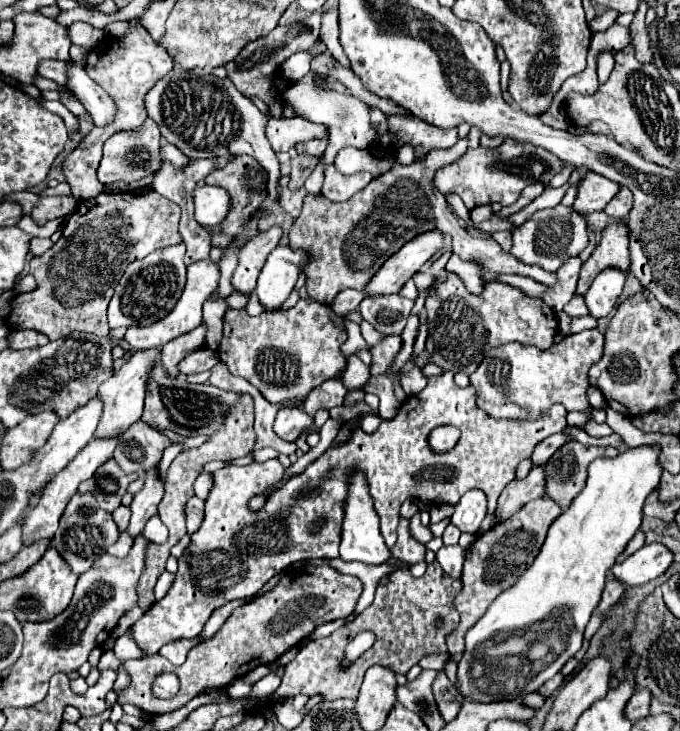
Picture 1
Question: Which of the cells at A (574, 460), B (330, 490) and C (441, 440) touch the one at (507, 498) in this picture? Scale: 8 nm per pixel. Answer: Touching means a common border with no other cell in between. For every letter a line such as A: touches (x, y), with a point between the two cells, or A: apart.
A: touches (545, 480)
B: touches (499, 497)
C: apart

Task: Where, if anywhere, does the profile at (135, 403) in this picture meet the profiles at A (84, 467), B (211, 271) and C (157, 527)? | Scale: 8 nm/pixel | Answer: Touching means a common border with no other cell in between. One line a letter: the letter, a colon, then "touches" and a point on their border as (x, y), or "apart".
A: touches (105, 438)
B: touches (147, 348)
C: apart

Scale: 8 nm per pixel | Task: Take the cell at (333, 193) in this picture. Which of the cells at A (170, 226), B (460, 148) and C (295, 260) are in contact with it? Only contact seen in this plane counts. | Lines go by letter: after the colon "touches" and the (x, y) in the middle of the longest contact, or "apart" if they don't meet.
A: apart
B: touches (348, 198)
C: apart

